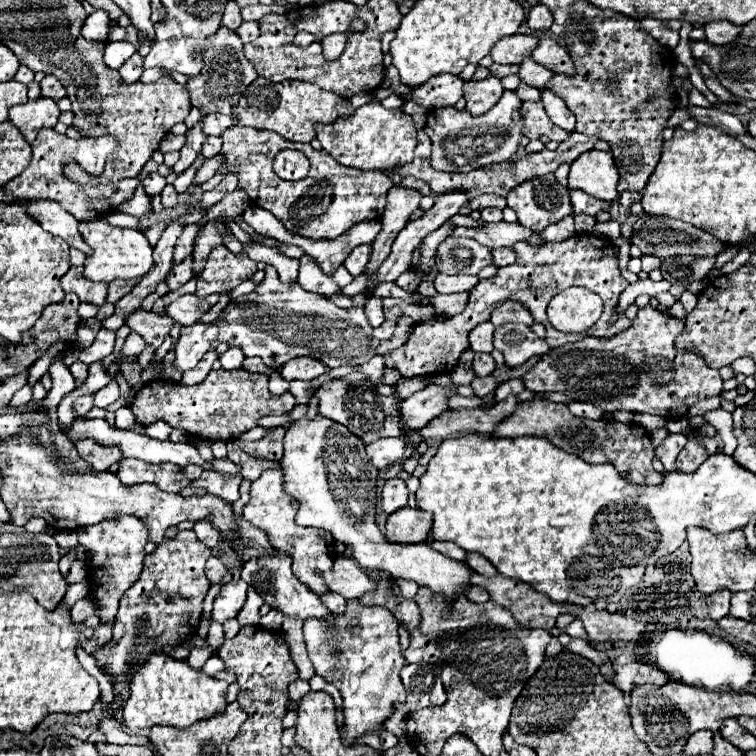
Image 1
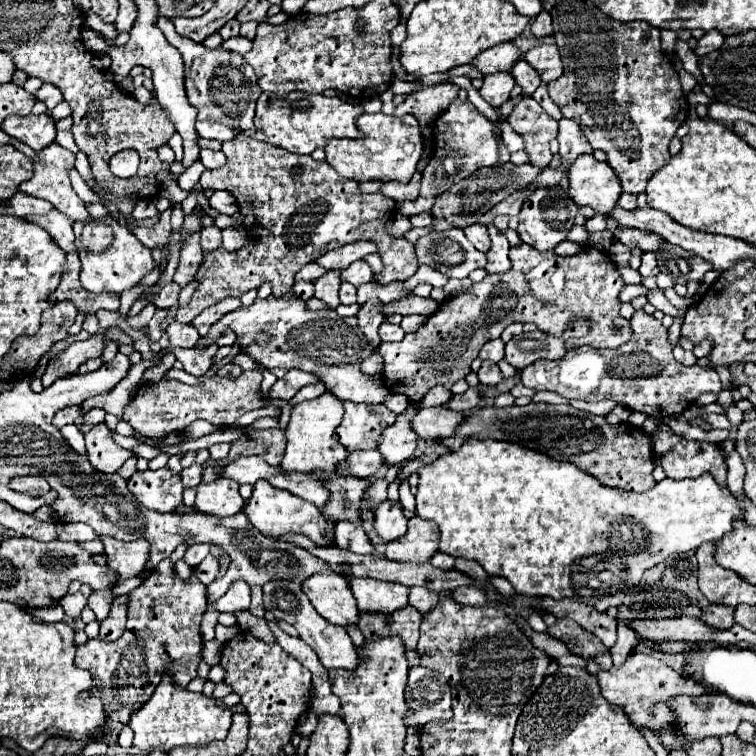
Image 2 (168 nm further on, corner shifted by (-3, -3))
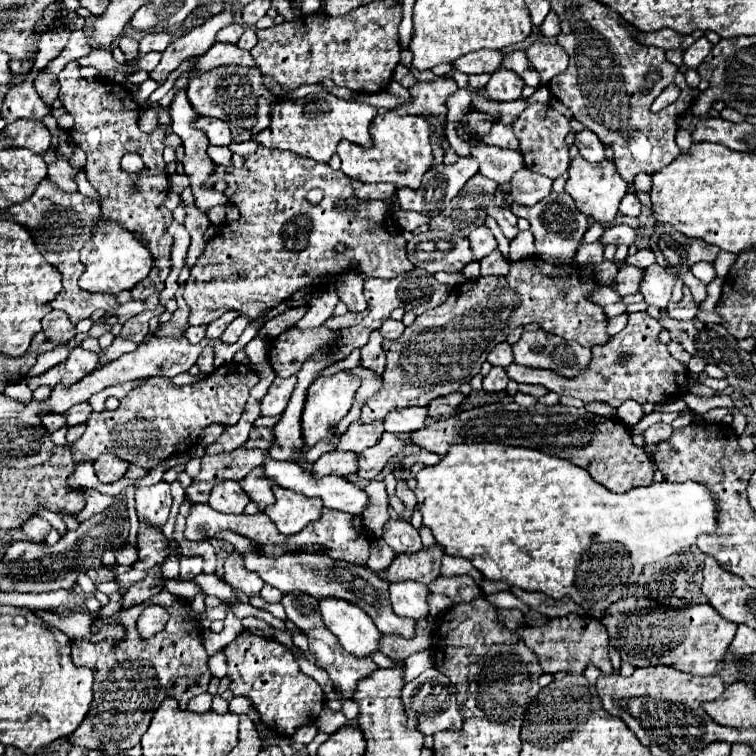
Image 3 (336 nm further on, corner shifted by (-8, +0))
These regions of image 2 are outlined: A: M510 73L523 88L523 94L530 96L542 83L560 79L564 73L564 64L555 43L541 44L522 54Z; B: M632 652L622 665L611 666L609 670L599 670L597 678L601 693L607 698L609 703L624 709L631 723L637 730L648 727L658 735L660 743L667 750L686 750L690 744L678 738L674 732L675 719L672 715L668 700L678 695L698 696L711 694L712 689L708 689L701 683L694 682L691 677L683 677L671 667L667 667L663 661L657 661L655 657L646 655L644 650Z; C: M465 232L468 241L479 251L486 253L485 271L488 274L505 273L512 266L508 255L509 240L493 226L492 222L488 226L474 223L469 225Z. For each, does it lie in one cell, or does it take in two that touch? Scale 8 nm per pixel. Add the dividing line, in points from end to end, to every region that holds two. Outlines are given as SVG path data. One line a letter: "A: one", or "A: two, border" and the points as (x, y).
A: two, border (522, 58), (538, 73), (542, 82)
B: one
C: two, border (487, 226), (491, 241), (486, 252)

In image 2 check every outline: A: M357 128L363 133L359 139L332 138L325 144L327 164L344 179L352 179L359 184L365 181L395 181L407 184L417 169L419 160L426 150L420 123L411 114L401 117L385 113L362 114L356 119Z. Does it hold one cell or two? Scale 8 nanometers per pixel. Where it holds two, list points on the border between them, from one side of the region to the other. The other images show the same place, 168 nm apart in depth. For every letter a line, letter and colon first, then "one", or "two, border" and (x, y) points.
A: one

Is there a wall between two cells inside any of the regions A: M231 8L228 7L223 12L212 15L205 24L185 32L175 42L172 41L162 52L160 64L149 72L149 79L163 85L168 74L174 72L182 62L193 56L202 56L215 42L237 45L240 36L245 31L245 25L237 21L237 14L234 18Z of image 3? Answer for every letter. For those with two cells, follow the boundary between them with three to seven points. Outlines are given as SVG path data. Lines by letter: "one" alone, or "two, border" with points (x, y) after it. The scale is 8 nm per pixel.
A: two, border (237, 21), (227, 23), (222, 27), (215, 34), (215, 41)

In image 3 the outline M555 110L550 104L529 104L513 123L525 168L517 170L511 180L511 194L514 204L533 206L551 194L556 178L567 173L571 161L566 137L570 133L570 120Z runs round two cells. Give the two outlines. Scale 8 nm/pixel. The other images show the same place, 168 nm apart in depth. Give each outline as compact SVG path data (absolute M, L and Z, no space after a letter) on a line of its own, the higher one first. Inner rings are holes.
M529 104L513 123L516 137L519 137L520 150L525 167L537 174L552 179L567 173L571 161L566 137L570 133L570 120L555 110L550 104Z
M525 167L514 173L511 183L514 204L533 206L551 194L553 180Z

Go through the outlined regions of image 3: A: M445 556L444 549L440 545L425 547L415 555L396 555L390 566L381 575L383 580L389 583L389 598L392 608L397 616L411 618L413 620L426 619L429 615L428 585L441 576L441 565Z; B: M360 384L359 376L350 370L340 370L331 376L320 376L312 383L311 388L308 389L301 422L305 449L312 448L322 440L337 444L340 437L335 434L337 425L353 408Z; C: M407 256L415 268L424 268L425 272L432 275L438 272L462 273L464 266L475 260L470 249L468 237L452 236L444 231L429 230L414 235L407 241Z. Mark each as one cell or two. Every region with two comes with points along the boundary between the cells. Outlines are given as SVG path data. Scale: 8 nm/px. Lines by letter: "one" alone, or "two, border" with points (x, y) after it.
A: two, border (389, 583), (409, 579), (427, 585)
B: one
C: one

